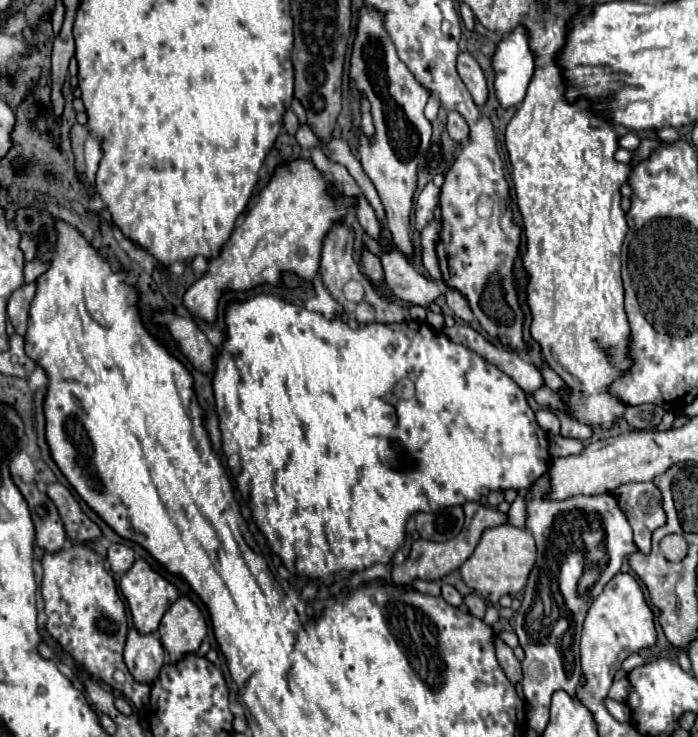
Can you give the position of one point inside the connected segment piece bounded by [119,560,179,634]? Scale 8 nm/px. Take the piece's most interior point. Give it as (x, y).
(149, 596)

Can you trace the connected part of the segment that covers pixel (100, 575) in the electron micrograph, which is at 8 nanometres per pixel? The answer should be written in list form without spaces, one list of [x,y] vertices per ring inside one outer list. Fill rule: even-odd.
[[[75,544],[71,550],[45,552],[41,558],[43,564],[43,582],[41,596],[45,600],[47,614],[47,632],[77,660],[83,662],[85,670],[107,686],[125,694],[137,710],[149,706],[147,684],[139,684],[129,674],[123,662],[123,646],[127,636],[127,616],[125,606],[117,596],[117,584],[113,576],[105,570],[103,558],[83,544]],[[123,670],[127,680],[125,684],[115,682],[113,672]]]

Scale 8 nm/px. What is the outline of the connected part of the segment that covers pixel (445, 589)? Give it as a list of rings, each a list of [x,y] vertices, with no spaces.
[[[441,584],[441,596],[451,604],[451,606],[459,606],[463,602],[463,596],[449,584]]]

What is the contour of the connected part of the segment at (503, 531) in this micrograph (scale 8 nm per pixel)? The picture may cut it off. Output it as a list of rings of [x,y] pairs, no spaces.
[[[503,524],[497,528],[487,528],[477,544],[473,556],[459,568],[463,582],[477,594],[481,594],[487,602],[497,604],[503,594],[515,596],[527,586],[529,572],[535,568],[535,540],[529,530],[515,528],[511,524]]]

